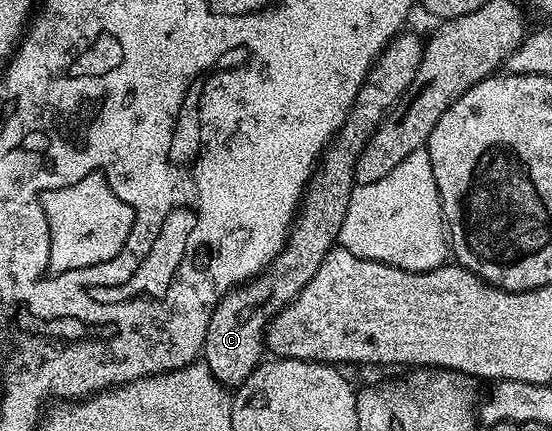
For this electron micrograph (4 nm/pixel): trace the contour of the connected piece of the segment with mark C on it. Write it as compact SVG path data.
M407 34L396 35L395 38L389 40L385 50L379 52L379 58L371 66L371 72L368 73L366 81L363 82L357 93L355 103L351 106L351 112L345 117L343 128L327 144L327 150L323 152L316 166L315 174L312 175L310 183L307 184L298 212L290 231L287 233L287 243L281 249L279 256L260 275L244 283L242 287L235 287L227 292L219 300L215 312L209 317L209 329L205 333L201 359L202 362L209 365L213 377L217 377L217 381L224 387L234 389L241 386L259 366L265 355L265 336L271 319L277 313L281 313L281 309L290 305L301 293L301 289L305 289L305 285L313 279L313 273L317 273L317 269L321 269L321 261L325 261L327 254L338 244L341 224L347 220L345 209L349 209L349 197L357 186L355 181L357 161L361 157L365 145L381 125L381 121L395 108L395 104L406 95L409 85L413 85L413 81L417 77L417 65L421 65L425 46L424 40L418 39L415 35Z

